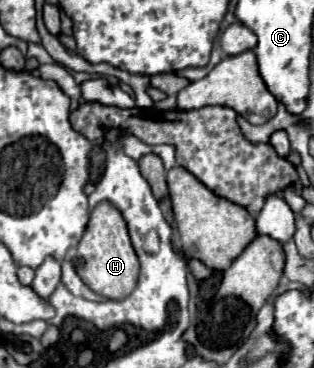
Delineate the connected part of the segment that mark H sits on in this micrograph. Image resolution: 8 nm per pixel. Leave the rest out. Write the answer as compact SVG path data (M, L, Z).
M101 201L93 211L83 239L77 245L77 257L85 261L85 267L79 269L81 279L87 287L107 299L125 299L135 287L139 277L139 259L131 245L127 223L117 207L109 201Z

